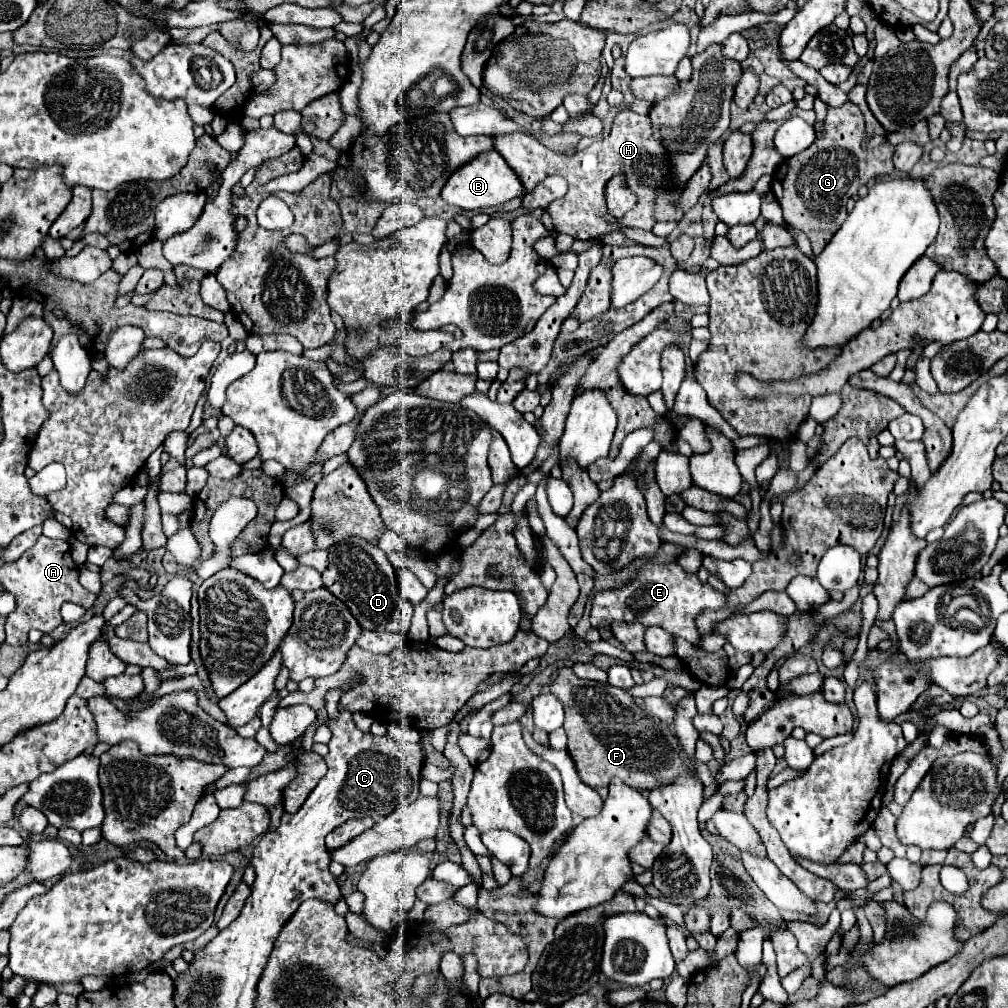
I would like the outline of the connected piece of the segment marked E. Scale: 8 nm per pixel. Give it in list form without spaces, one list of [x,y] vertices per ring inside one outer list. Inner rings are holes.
[[[646,563],[640,575],[622,589],[600,591],[592,601],[590,625],[600,631],[602,627],[612,629],[612,623],[642,623],[644,627],[656,625],[674,637],[684,637],[692,645],[698,645],[698,631],[694,617],[700,609],[720,609],[726,605],[726,595],[712,589],[708,583],[700,583],[696,575],[686,575],[680,565],[650,565]]]

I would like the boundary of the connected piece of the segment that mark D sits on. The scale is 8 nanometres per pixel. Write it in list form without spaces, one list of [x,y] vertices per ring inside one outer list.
[[[350,537],[348,541],[330,547],[328,557],[330,565],[322,573],[324,587],[350,609],[362,629],[408,633],[414,607],[400,597],[396,569],[380,547],[374,547],[360,537]]]

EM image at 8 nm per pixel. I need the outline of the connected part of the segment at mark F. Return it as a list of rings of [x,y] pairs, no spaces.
[[[566,671],[564,677],[560,673],[560,677],[552,681],[550,693],[564,705],[568,753],[576,763],[578,775],[586,785],[596,789],[602,799],[606,799],[608,785],[614,777],[634,789],[648,791],[656,789],[656,785],[666,785],[684,773],[678,737],[664,721],[636,705],[628,691],[608,683],[584,681],[576,677],[574,671]]]

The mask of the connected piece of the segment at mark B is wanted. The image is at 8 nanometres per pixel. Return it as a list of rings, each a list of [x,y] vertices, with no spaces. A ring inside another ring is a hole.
[[[488,151],[488,153],[480,153],[480,157],[474,157],[472,161],[468,161],[468,165],[462,165],[460,169],[456,169],[456,175],[448,177],[448,183],[444,185],[440,197],[450,205],[456,205],[464,211],[472,211],[472,209],[504,205],[506,201],[518,197],[522,193],[522,189],[524,187],[522,187],[520,179],[508,167],[504,157],[498,155],[496,151]]]

